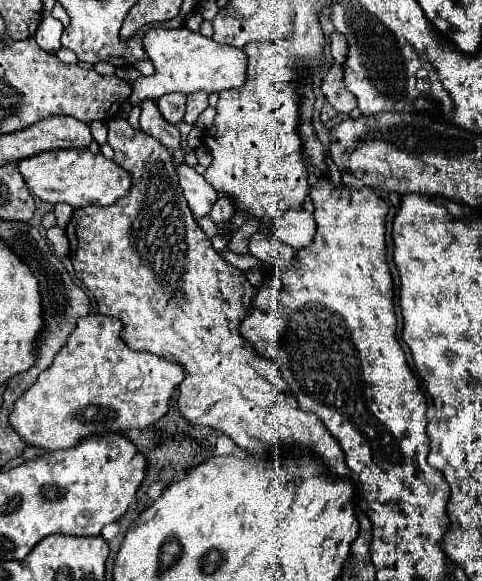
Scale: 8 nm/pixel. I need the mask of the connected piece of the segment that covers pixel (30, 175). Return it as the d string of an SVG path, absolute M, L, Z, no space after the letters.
M88 148L54 150L30 156L18 164L20 174L28 182L30 190L44 202L70 204L72 208L84 206L110 206L130 192L132 178L114 160L106 160L102 154L92 154Z

